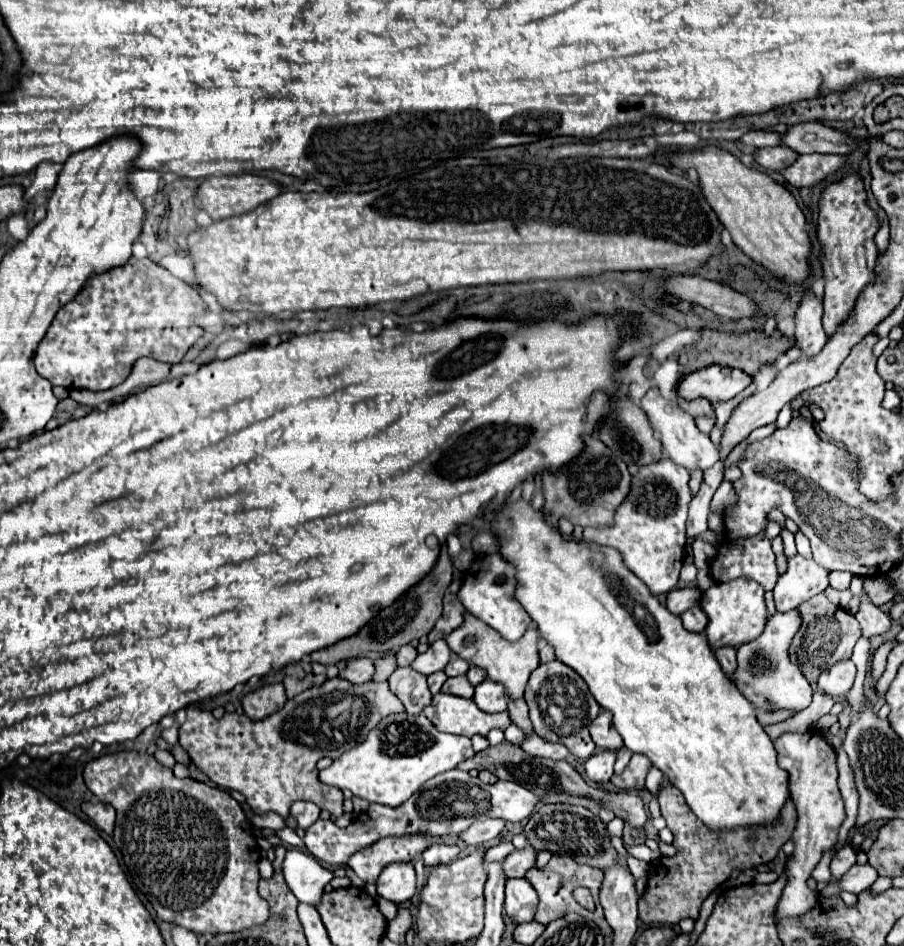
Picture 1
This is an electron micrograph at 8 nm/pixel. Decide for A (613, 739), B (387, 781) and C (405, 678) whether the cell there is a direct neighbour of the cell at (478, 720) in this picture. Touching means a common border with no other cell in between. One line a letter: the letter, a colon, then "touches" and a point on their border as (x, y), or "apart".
A: apart
B: touches (442, 730)
C: touches (428, 704)

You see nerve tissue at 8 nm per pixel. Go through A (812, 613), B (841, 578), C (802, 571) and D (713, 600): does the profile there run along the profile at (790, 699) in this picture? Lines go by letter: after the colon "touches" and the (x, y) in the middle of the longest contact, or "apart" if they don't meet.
A: touches (789, 653)
B: apart
C: touches (786, 610)
D: touches (756, 636)

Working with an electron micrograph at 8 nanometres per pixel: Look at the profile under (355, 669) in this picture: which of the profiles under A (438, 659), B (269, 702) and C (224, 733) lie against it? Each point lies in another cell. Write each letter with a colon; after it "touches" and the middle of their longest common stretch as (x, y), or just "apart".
A: apart
B: apart
C: touches (352, 682)

